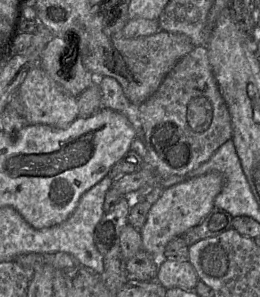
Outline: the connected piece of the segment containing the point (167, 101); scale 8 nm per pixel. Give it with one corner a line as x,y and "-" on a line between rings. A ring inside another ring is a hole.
206,46
195,47
174,66
158,90
139,106
139,117
146,147
144,166
153,169
158,182
163,178
186,175
208,161
221,145
232,139
231,116
210,66

